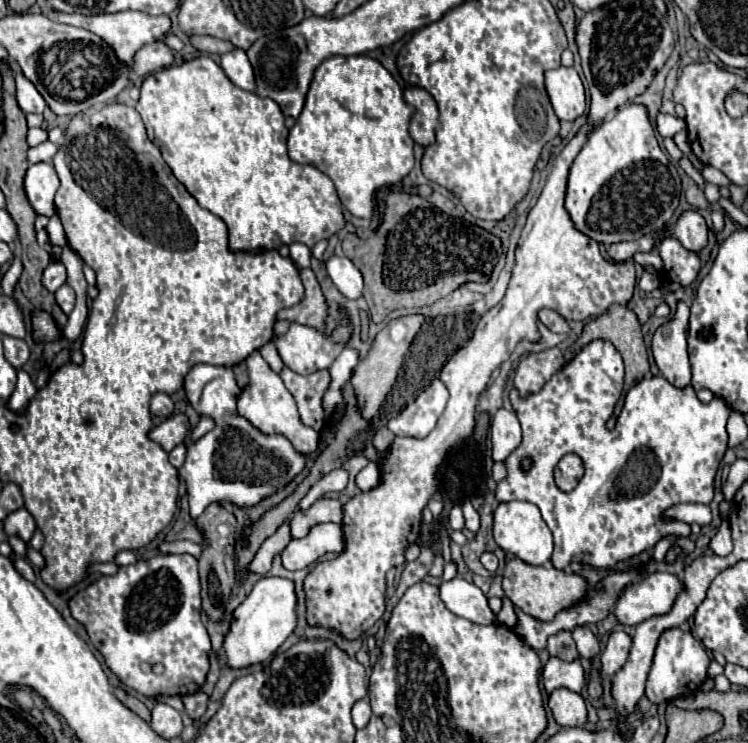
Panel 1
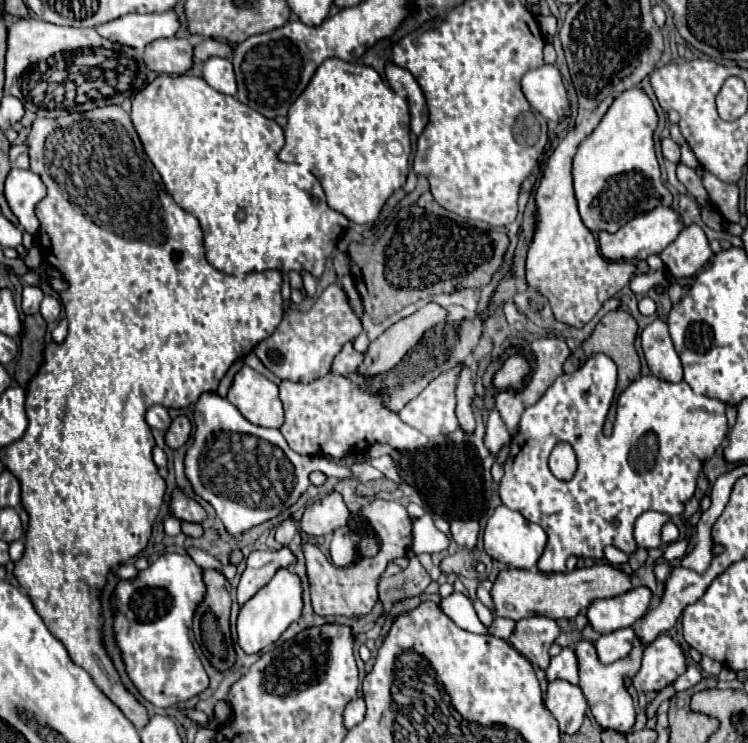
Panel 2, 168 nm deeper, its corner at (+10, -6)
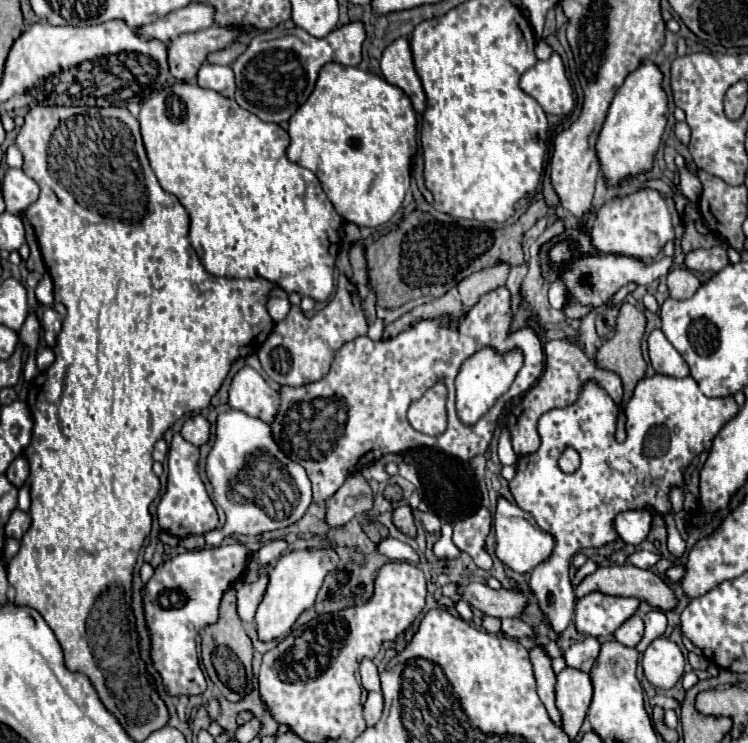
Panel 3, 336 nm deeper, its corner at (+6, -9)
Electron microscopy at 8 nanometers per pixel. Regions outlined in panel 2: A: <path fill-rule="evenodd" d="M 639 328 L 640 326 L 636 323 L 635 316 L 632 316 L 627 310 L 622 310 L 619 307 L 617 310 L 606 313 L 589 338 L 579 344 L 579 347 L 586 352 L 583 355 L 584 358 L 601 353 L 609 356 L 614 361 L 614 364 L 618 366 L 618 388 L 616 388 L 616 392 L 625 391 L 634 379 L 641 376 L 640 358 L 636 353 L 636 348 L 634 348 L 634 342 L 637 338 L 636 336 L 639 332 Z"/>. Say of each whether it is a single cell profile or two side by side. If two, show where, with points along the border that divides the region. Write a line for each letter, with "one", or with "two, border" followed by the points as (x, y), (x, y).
A: one

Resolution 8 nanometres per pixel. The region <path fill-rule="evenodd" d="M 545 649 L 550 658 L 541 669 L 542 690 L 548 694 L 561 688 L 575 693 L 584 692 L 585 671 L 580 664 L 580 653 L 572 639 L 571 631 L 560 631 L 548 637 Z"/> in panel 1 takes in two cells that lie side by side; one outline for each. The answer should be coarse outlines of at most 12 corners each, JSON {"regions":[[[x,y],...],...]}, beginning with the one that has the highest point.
{"regions":[[[571,631],[548,637],[550,657],[572,662],[580,657]],[[550,657],[540,682],[548,694],[561,688],[581,693],[586,687],[579,659]]]}

